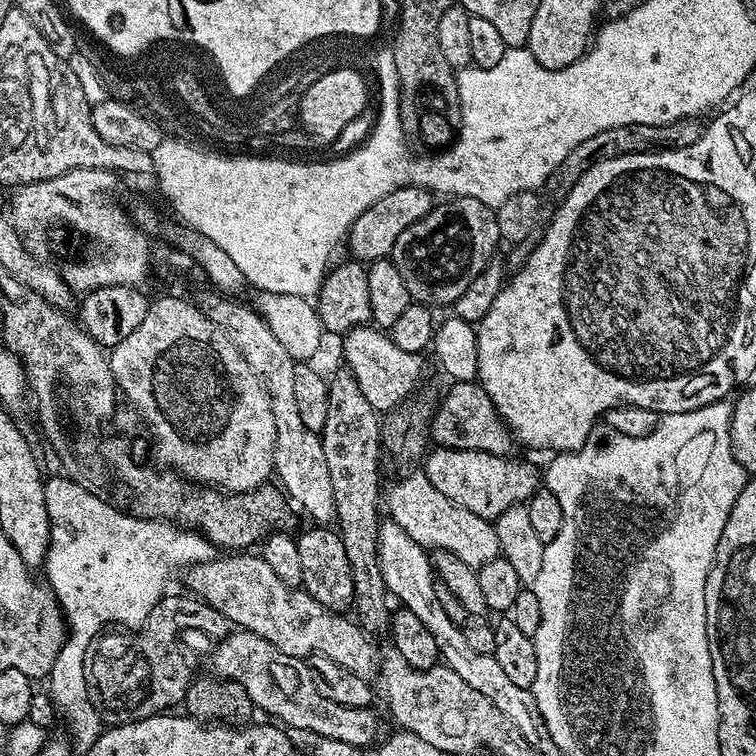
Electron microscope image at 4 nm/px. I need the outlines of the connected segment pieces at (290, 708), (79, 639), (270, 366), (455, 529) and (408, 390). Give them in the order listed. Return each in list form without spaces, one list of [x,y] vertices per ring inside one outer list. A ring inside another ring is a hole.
[[[243,630],[230,631],[215,646],[211,671],[222,680],[238,682],[238,686],[250,694],[253,705],[268,716],[277,716],[281,725],[288,724],[289,729],[310,730],[326,738],[338,738],[338,742],[350,742],[350,746],[357,750],[377,743],[380,720],[372,713],[373,709],[342,706],[342,702],[326,698],[312,676],[307,659],[282,654],[278,646],[258,638],[258,634]]]
[[[49,475],[44,481],[46,494],[46,514],[50,518],[50,542],[48,556],[42,565],[43,575],[48,586],[52,589],[61,608],[64,609],[66,624],[70,631],[67,633],[62,650],[54,658],[54,666],[46,677],[46,691],[56,705],[59,715],[68,723],[67,735],[70,744],[77,753],[82,754],[92,744],[102,731],[102,717],[92,704],[86,686],[86,646],[90,646],[93,636],[98,630],[107,629],[115,620],[123,627],[133,630],[145,624],[150,618],[150,610],[159,600],[164,599],[168,587],[168,575],[172,568],[168,564],[184,564],[191,566],[207,560],[217,559],[218,549],[199,531],[185,530],[181,525],[167,520],[145,520],[133,516],[131,512],[121,512],[108,501],[90,494],[81,484],[67,475]]]
[[[222,294],[212,295],[214,296],[204,296],[198,300],[198,306],[228,335],[230,342],[234,342],[242,358],[246,358],[250,370],[254,370],[254,374],[264,383],[264,389],[270,398],[276,431],[274,472],[277,477],[280,475],[279,483],[283,491],[293,501],[296,499],[316,519],[313,521],[317,525],[331,525],[336,515],[334,486],[330,484],[330,470],[326,470],[326,454],[322,454],[319,435],[314,430],[308,429],[302,422],[302,417],[298,415],[298,405],[294,399],[294,370],[297,363],[292,360],[278,339],[274,338],[270,326],[253,307],[246,308],[232,301],[235,299],[228,299]]]
[[[422,470],[393,481],[386,488],[387,515],[425,550],[449,552],[454,558],[462,558],[466,566],[477,570],[501,555],[495,523],[478,518],[478,514],[450,502],[450,498],[446,498],[446,494],[442,494]]]
[[[375,326],[355,328],[343,337],[344,360],[347,371],[354,374],[362,394],[366,394],[366,402],[374,406],[381,414],[388,413],[398,407],[403,400],[417,391],[416,383],[424,372],[425,357],[418,352],[401,350],[394,346],[391,335]]]

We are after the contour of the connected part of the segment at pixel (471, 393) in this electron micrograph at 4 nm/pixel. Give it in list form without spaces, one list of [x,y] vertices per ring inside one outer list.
[[[457,380],[448,393],[443,393],[433,414],[431,443],[442,448],[478,450],[495,456],[509,455],[514,437],[508,423],[498,414],[490,394],[476,380]]]

